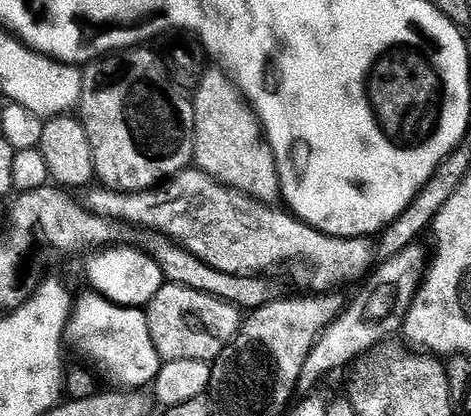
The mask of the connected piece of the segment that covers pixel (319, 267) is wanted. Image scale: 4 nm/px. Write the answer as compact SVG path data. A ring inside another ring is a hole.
M184 170L149 191L115 191L109 185L94 185L86 193L84 206L94 215L113 219L130 229L143 227L146 231L159 231L169 242L200 257L200 261L212 265L212 269L220 269L220 273L257 275L271 281L291 279L302 293L333 292L330 291L333 287L342 287L352 279L361 280L376 263L376 247L369 238L341 239L326 235L309 227L289 210L270 207L274 205L214 179L207 171Z

